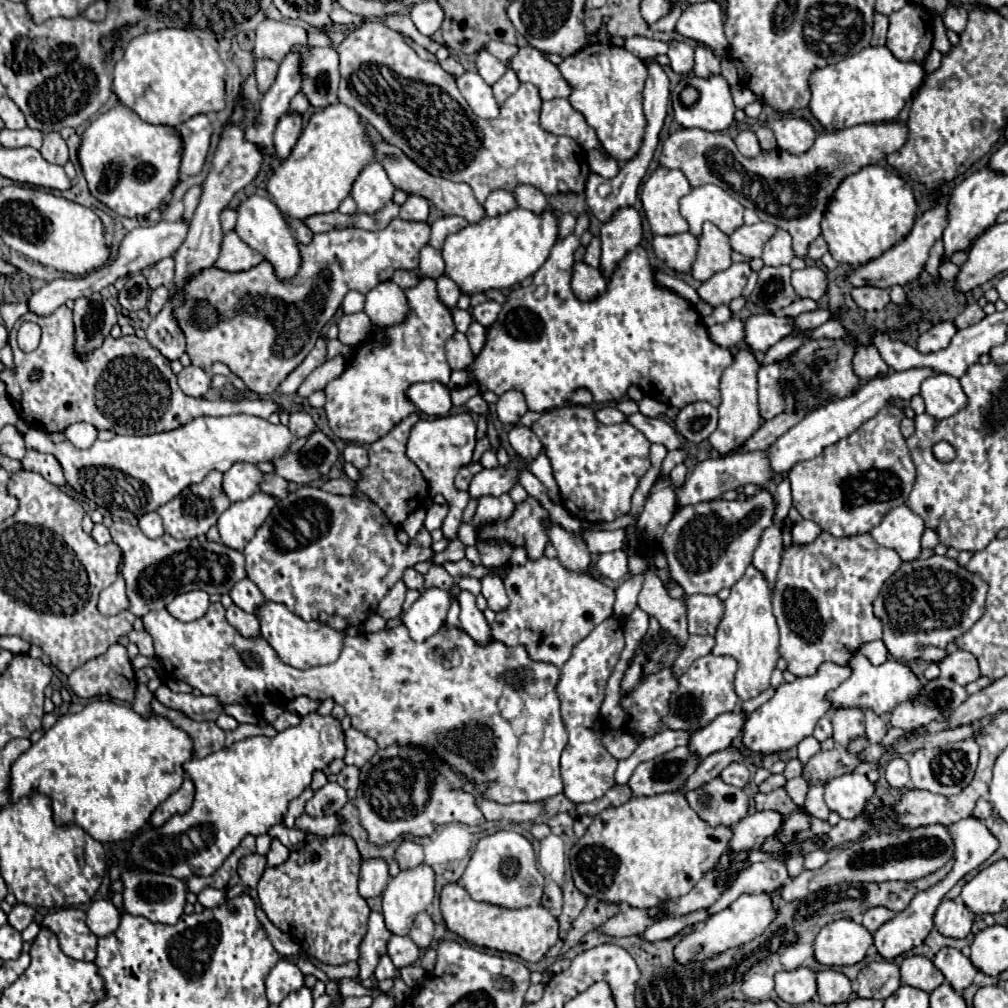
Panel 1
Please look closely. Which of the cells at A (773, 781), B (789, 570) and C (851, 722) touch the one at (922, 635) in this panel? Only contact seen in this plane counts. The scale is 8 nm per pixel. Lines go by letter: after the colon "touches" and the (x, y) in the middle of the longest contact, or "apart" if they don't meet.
A: apart
B: touches (877, 595)
C: apart

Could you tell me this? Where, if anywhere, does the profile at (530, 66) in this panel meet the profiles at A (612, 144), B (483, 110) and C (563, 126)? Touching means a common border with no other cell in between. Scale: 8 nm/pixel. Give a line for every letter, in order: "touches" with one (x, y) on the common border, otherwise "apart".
A: touches (565, 81)
B: apart
C: touches (555, 97)

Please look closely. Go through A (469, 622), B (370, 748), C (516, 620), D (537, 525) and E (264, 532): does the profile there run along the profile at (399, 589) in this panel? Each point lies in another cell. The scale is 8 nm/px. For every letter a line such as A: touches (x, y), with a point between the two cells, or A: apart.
A: apart
B: apart
C: apart
D: apart
E: touches (386, 594)

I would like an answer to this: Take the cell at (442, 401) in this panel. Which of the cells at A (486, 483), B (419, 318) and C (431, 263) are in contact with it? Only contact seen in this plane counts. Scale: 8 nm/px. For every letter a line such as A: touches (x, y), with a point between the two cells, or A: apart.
A: apart
B: touches (420, 382)
C: apart

